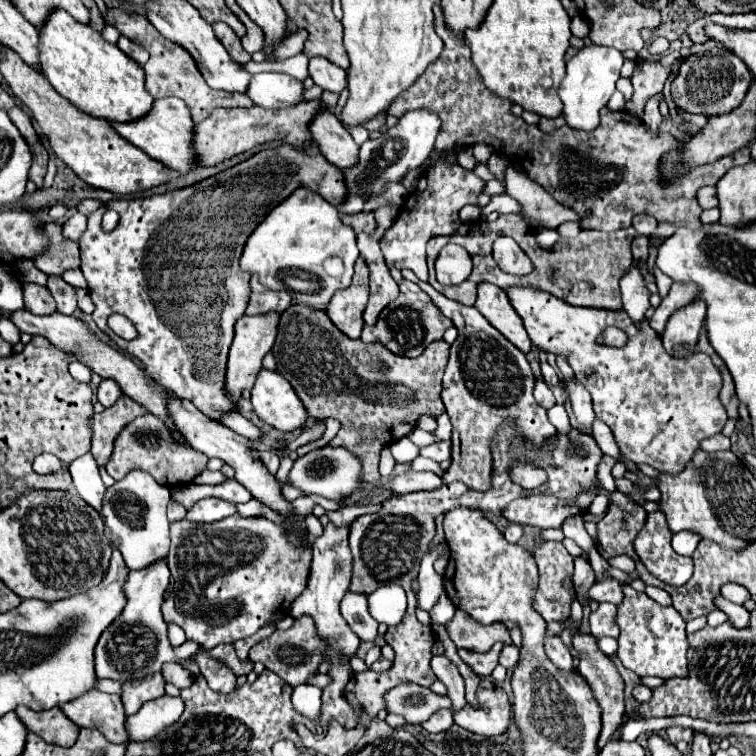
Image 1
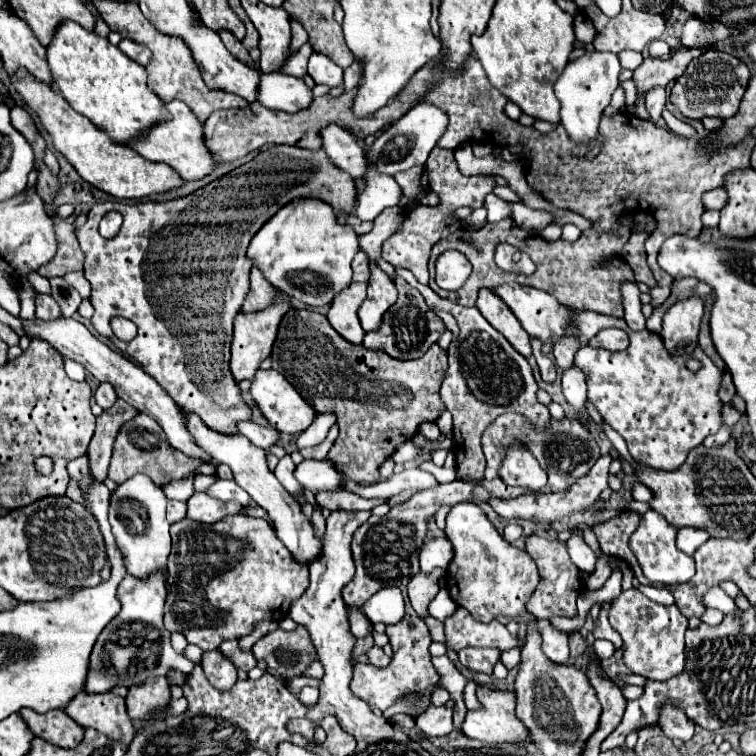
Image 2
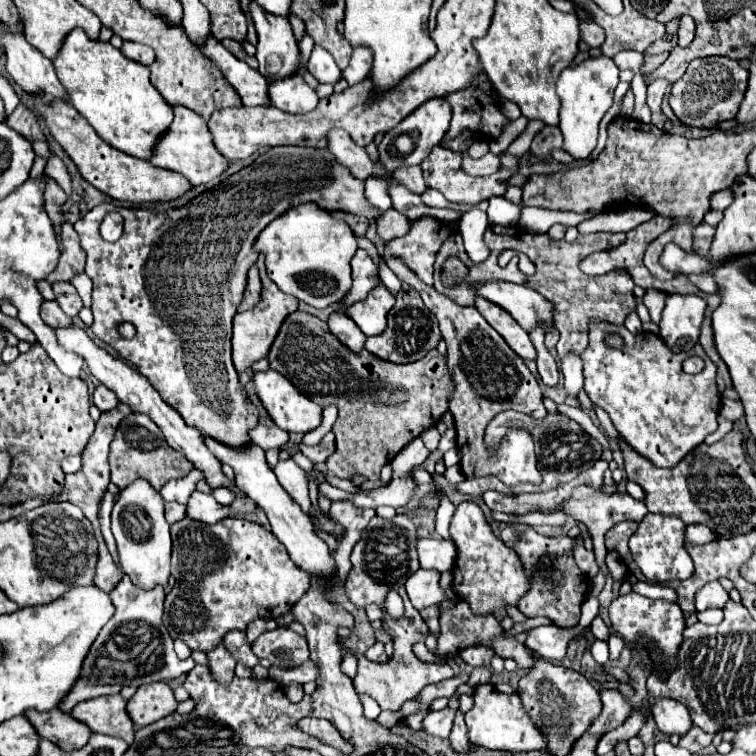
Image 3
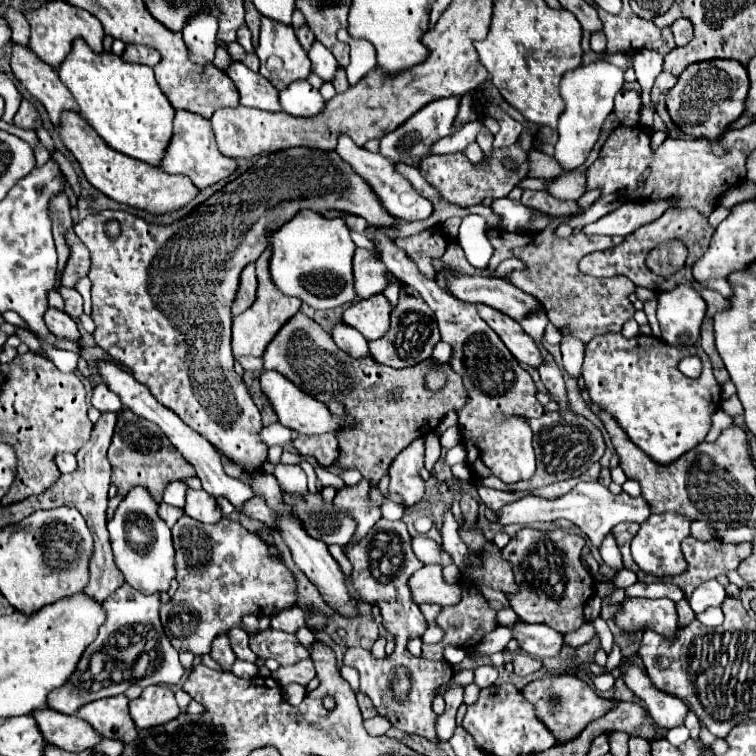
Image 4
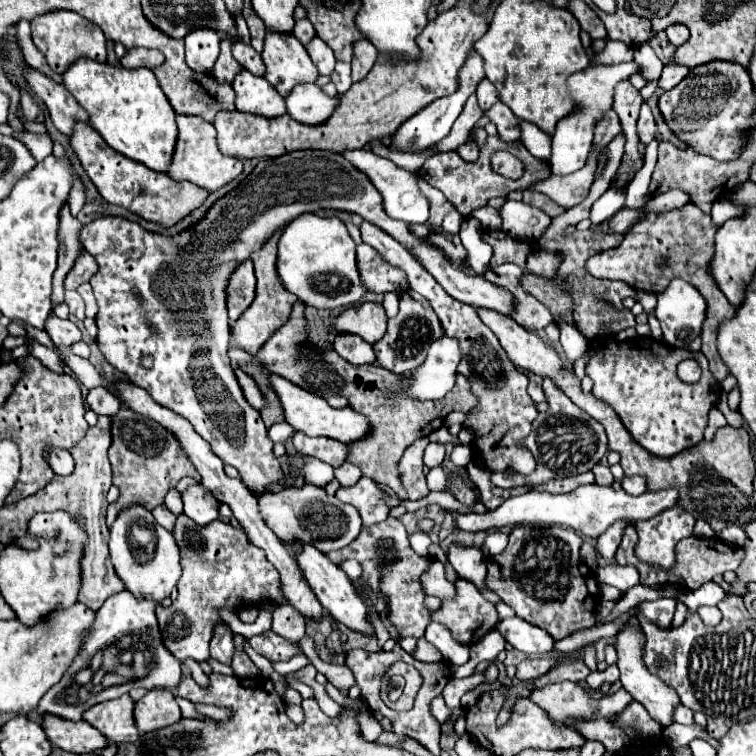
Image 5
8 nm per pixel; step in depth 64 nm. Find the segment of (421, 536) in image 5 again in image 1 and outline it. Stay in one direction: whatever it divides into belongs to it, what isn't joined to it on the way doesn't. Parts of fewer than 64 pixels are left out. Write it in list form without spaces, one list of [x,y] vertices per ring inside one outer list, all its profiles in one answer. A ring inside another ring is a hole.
[[[444,544],[436,546],[434,550],[430,550],[424,558],[422,558],[422,566],[420,566],[420,574],[418,574],[418,606],[426,612],[430,612],[434,608],[434,604],[438,602],[438,598],[444,594],[442,588],[442,576],[438,576],[434,572],[434,560],[446,550]]]

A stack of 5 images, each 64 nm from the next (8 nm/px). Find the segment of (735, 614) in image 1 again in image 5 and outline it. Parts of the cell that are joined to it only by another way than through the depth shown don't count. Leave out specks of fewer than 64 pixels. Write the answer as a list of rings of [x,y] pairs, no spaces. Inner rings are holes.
[[[706,582],[706,584],[702,584],[698,590],[684,592],[684,594],[680,596],[680,600],[682,600],[690,610],[698,610],[700,606],[716,606],[724,596],[726,596],[726,592],[722,590],[720,584],[716,584],[716,582]]]

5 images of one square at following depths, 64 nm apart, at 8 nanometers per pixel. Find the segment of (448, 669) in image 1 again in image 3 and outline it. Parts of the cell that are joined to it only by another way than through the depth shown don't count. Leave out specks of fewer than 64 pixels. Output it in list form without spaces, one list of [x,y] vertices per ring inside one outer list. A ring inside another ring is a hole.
[[[416,643],[414,645],[414,653],[422,661],[446,664],[446,658],[442,658],[442,656],[434,656],[434,654],[426,648],[424,643]],[[456,710],[456,718],[454,718],[454,728],[452,728],[450,740],[452,740],[452,744],[454,744],[454,748],[458,752],[466,752],[470,748],[470,742],[468,742],[468,736],[466,736],[464,712],[462,710]]]

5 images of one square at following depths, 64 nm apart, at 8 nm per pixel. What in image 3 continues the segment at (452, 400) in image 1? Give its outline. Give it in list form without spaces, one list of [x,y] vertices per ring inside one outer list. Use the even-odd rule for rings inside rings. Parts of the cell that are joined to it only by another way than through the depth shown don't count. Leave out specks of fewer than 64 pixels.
[[[390,258],[388,268],[406,284],[416,288],[430,312],[436,314],[442,336],[448,344],[448,370],[452,376],[452,392],[450,392],[450,412],[454,416],[456,426],[456,442],[462,454],[460,468],[462,474],[472,478],[480,476],[480,468],[484,462],[484,430],[488,422],[502,410],[518,410],[532,418],[546,418],[546,408],[542,404],[542,392],[528,370],[526,362],[516,356],[516,352],[506,344],[506,340],[494,332],[494,328],[480,316],[474,306],[460,306],[446,296],[438,294],[432,286],[426,286],[406,264],[396,258]]]

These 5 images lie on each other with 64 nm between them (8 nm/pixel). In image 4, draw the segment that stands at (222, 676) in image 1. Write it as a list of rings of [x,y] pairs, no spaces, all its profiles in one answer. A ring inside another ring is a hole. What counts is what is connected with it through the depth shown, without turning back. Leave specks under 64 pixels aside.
[[[226,634],[218,636],[218,640],[214,640],[210,656],[220,664],[220,668],[224,672],[230,672],[232,670],[232,664],[236,662],[236,656],[234,656],[234,652],[230,648],[230,642],[228,642],[228,636]]]

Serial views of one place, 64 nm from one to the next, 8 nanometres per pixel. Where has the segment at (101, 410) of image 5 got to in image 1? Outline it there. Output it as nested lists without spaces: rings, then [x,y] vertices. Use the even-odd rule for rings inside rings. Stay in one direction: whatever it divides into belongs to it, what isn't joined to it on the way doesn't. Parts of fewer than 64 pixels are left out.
[[[106,378],[106,380],[100,382],[100,386],[98,386],[98,402],[100,402],[104,408],[116,404],[116,400],[118,400],[120,396],[122,396],[122,390],[120,390],[120,386],[118,386],[114,380]]]

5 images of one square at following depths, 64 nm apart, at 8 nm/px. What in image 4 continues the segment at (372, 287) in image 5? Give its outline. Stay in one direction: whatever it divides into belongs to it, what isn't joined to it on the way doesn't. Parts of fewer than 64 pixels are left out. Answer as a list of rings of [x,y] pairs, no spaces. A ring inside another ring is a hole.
[[[356,248],[354,254],[354,290],[358,298],[370,298],[386,288],[386,266],[370,250]]]

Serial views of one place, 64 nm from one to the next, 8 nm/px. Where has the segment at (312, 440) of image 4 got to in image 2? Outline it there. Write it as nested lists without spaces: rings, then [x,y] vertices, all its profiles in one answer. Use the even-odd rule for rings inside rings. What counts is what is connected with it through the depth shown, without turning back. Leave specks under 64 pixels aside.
[[[334,424],[334,426],[330,428],[330,432],[328,432],[328,436],[326,436],[324,442],[320,442],[320,444],[314,446],[314,448],[302,448],[300,454],[302,454],[304,458],[318,458],[318,460],[322,460],[322,456],[326,456],[328,450],[330,450],[330,446],[334,444],[336,436],[338,436],[338,426]]]

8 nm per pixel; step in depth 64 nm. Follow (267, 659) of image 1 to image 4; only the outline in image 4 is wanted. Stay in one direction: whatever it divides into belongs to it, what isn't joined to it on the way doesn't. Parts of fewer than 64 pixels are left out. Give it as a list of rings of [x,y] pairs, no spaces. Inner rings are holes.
[[[270,628],[270,634],[250,638],[250,648],[258,658],[274,658],[280,666],[292,666],[308,658],[308,650],[298,642],[296,634]]]

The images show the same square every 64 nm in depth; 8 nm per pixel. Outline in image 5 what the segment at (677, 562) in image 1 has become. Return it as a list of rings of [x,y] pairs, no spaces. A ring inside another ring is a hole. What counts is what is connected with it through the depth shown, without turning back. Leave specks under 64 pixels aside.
[[[674,506],[664,510],[650,520],[636,522],[638,542],[636,556],[640,562],[658,566],[662,570],[676,566],[676,544],[678,540],[692,536],[692,526],[696,518],[690,512]]]

